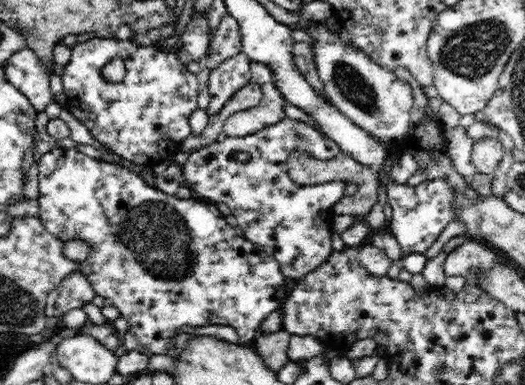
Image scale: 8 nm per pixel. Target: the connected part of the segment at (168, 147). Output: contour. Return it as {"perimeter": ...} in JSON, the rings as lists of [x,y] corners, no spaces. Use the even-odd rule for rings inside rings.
{"perimeter":[[[89,38],[71,48],[71,61],[63,69],[63,89],[66,103],[63,105],[75,119],[79,119],[92,133],[93,139],[102,143],[109,153],[116,153],[127,161],[149,168],[164,165],[168,158],[181,150],[182,141],[191,135],[189,117],[197,109],[197,77],[179,61],[176,49],[162,50],[159,45],[143,46],[117,39]],[[121,57],[127,75],[121,83],[101,79],[99,71],[112,59]]]}

